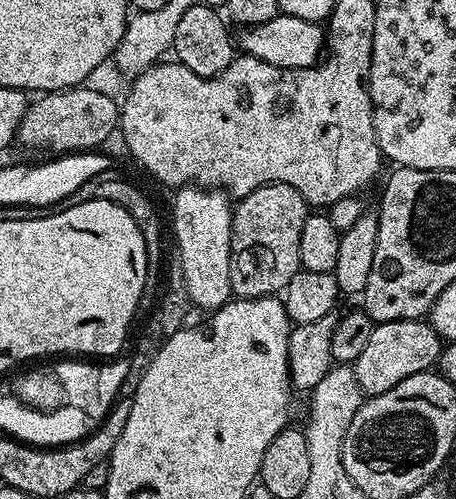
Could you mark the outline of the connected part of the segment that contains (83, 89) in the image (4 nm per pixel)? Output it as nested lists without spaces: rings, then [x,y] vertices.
[[[79,85],[77,87],[68,87],[65,91],[47,91],[45,93],[39,94],[37,96],[38,99],[29,104],[26,108],[26,112],[24,113],[24,117],[20,121],[20,125],[18,126],[18,134],[16,136],[17,142],[20,144],[23,143],[26,147],[47,147],[48,150],[54,151],[50,153],[77,153],[77,152],[89,152],[91,149],[98,149],[102,142],[105,141],[106,138],[109,137],[110,134],[115,134],[116,124],[120,119],[120,107],[117,102],[113,103],[112,100],[109,99],[108,96],[105,95],[102,91],[97,91],[96,88],[90,87],[91,85]]]

